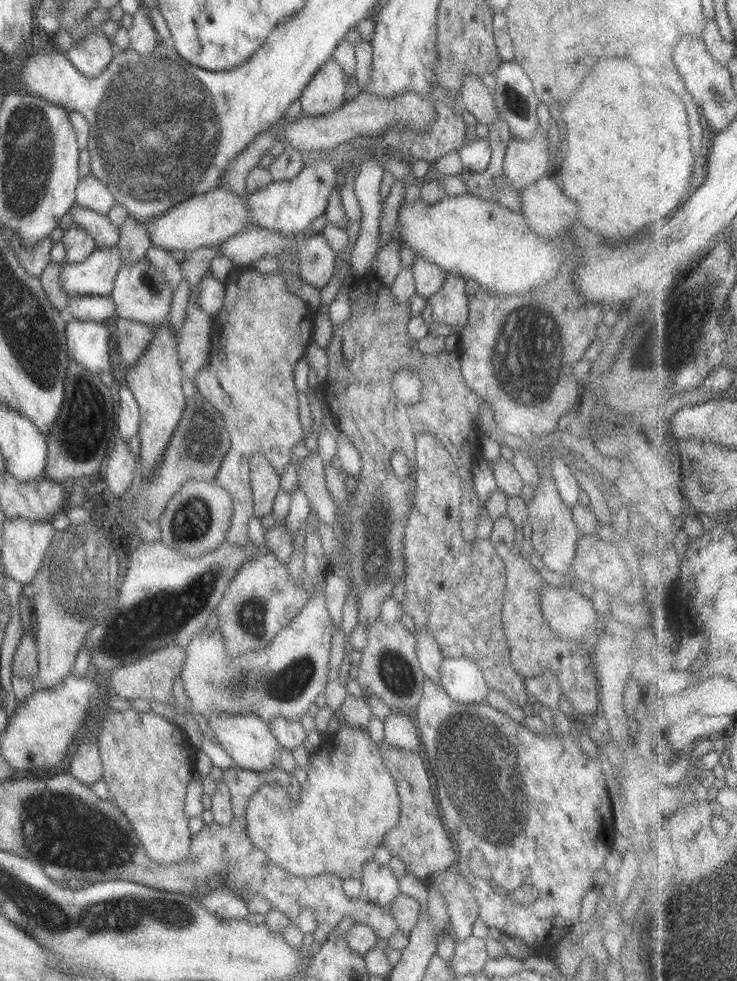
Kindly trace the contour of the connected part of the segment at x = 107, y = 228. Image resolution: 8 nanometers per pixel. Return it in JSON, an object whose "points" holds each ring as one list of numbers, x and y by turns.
{"points":[[73,205,68,212,71,222,77,228,82,228,94,240,95,247,115,247,118,239,118,229,109,223,106,214,99,214,89,209]]}

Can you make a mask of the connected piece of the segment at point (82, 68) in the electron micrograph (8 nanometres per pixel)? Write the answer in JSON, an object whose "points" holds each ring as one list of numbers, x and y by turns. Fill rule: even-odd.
{"points":[[90,34,85,35,83,41,63,52,63,54,79,74,93,77,105,70,113,52,108,38,101,34]]}

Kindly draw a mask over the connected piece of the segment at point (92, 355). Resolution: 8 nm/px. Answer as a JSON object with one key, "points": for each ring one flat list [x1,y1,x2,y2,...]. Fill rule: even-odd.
{"points":[[65,316,67,356,91,373,111,372,108,323,77,321]]}

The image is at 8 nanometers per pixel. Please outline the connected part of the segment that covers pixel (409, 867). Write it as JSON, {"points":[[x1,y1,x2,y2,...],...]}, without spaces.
{"points":[[379,742,379,758,395,782,399,800,399,819,384,836,382,845,391,857,405,865,406,875,426,881,433,873,452,868,456,861,454,844,439,821,440,811,435,801,431,775,425,759,417,752]]}

